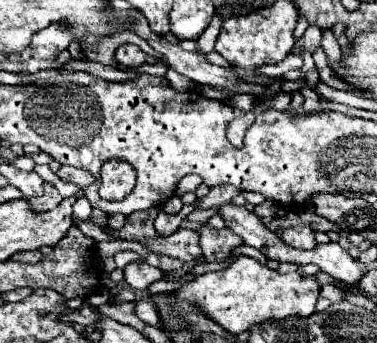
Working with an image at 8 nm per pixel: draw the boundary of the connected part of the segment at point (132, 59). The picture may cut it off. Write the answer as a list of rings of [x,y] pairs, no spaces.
[[[124,43],[118,47],[118,63],[128,65],[128,67],[138,67],[146,61],[146,53],[132,43]]]

